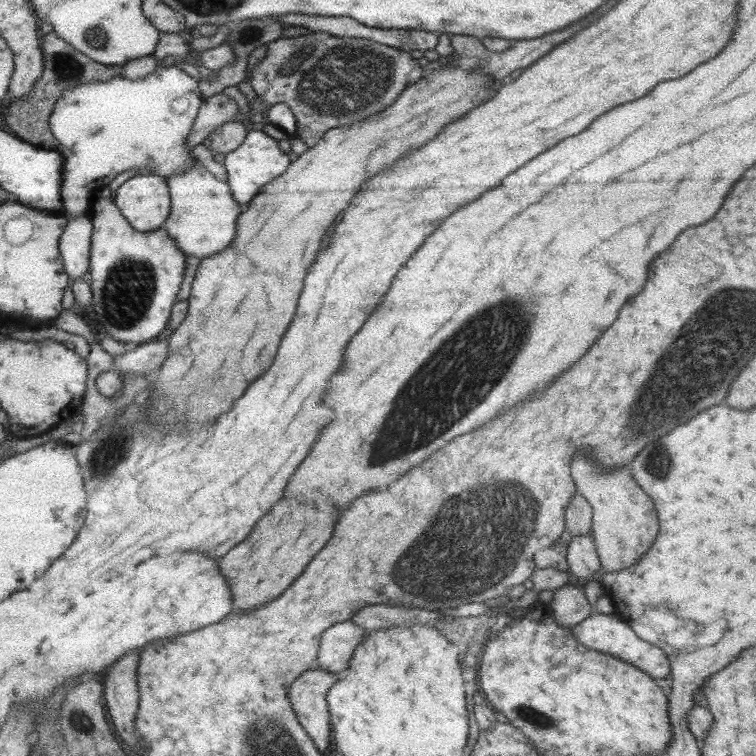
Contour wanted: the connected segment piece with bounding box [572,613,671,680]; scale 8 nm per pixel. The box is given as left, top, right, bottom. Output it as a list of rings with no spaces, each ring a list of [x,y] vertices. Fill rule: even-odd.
[[[591,614],[588,618],[572,627],[574,637],[588,649],[596,649],[602,653],[614,655],[614,657],[636,666],[639,670],[646,672],[652,679],[665,679],[671,674],[669,661],[663,650],[645,640],[636,633],[616,614]]]

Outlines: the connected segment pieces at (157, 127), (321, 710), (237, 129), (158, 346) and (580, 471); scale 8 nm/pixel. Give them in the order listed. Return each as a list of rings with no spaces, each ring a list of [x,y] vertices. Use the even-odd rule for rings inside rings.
[[[158,64],[154,72],[149,73],[146,77],[140,80],[126,80],[126,78],[122,78],[122,76],[114,76],[112,80],[108,80],[108,82],[92,82],[92,84],[80,84],[80,86],[76,86],[76,88],[70,88],[70,90],[64,90],[62,92],[62,96],[58,97],[58,101],[54,103],[54,109],[52,109],[52,114],[50,115],[50,128],[51,132],[54,135],[54,138],[58,140],[59,145],[58,149],[56,149],[64,158],[64,166],[63,166],[63,182],[61,187],[61,198],[63,202],[63,214],[62,216],[69,218],[77,218],[78,216],[84,216],[89,213],[90,205],[93,197],[93,193],[102,182],[102,186],[107,186],[118,174],[121,172],[126,172],[128,169],[140,169],[140,168],[153,168],[156,175],[160,175],[160,177],[167,178],[170,175],[174,175],[174,173],[182,173],[182,171],[186,171],[188,167],[192,167],[192,165],[196,165],[197,160],[194,158],[193,153],[190,149],[186,148],[186,137],[190,134],[190,129],[192,129],[192,125],[194,125],[194,119],[196,119],[196,115],[198,110],[200,110],[200,105],[202,105],[204,101],[204,97],[200,92],[200,88],[198,87],[198,80],[186,73],[184,70],[173,66],[161,66]],[[177,98],[186,98],[188,100],[188,109],[182,113],[176,113],[172,108],[172,103]]]
[[[316,668],[302,672],[288,688],[296,719],[320,752],[330,746],[332,725],[326,696],[336,681],[336,676]]]
[[[232,120],[208,133],[202,143],[214,155],[226,154],[236,150],[244,142],[247,134],[248,130],[244,124]]]
[[[168,340],[139,343],[114,357],[114,368],[124,374],[136,373],[145,378],[151,378],[162,362],[169,357],[168,354],[170,354]]]
[[[576,452],[572,458],[572,478],[576,490],[582,494],[586,502],[590,503],[593,510],[593,521],[590,534],[594,537],[594,544],[599,556],[601,567],[607,573],[614,573],[625,569],[636,563],[636,560],[650,548],[650,544],[654,542],[656,534],[658,534],[658,518],[656,518],[656,510],[654,510],[654,502],[646,496],[646,492],[636,484],[636,480],[630,474],[630,468],[616,468],[610,472],[600,469],[596,466],[586,452]]]

